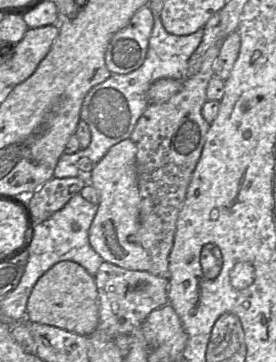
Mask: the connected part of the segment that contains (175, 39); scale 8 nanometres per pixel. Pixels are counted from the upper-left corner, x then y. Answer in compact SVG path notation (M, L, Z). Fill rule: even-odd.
M154 18L154 25L143 64L128 74L111 74L107 80L92 87L85 96L80 118L89 125L91 142L87 148L73 154L63 153L55 167L54 177L65 178L83 175L77 167L77 161L81 157L88 157L95 165L112 146L130 138L138 119L149 106L147 92L151 84L162 78L181 81L189 78L187 73L188 60L199 46L202 37L203 28L184 36L170 34L165 30L161 18Z

